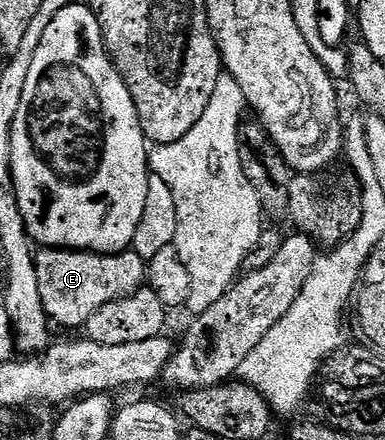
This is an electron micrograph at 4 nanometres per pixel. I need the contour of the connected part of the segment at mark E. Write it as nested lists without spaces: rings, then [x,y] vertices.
[[[45,248],[36,255],[39,296],[54,323],[61,326],[84,327],[92,314],[103,304],[125,298],[142,289],[147,278],[147,262],[130,248],[122,254],[90,254],[88,250]]]

